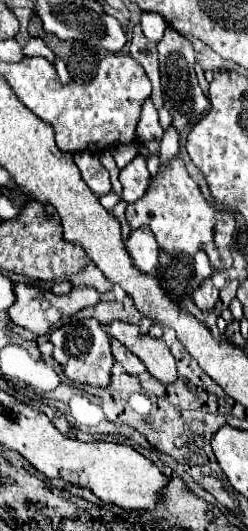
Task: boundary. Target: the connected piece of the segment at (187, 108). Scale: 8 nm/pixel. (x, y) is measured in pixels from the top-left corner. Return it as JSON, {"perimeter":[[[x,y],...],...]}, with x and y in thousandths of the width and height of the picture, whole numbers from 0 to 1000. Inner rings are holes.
{"perimeter":[[[669,53],[653,75],[637,79],[637,109],[645,109],[645,147],[653,147],[653,177],[661,177],[661,203],[685,211],[702,226],[702,241],[718,249],[766,245],[839,203],[839,188],[815,177],[790,139],[782,139],[782,94],[750,68],[718,64],[702,53]]]}

